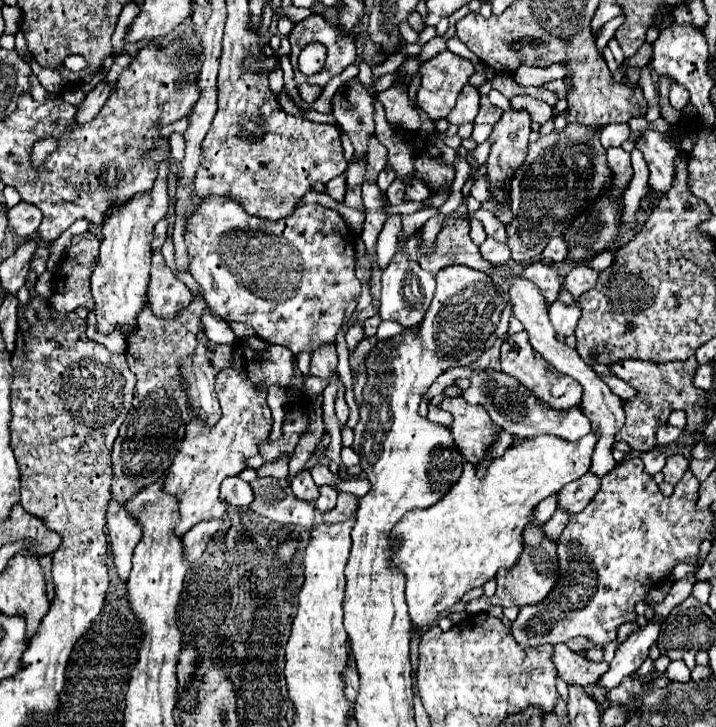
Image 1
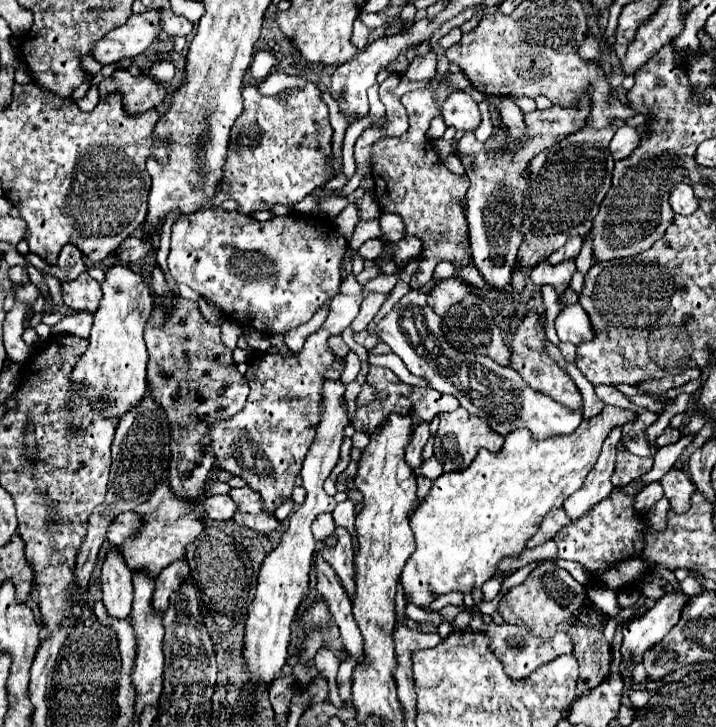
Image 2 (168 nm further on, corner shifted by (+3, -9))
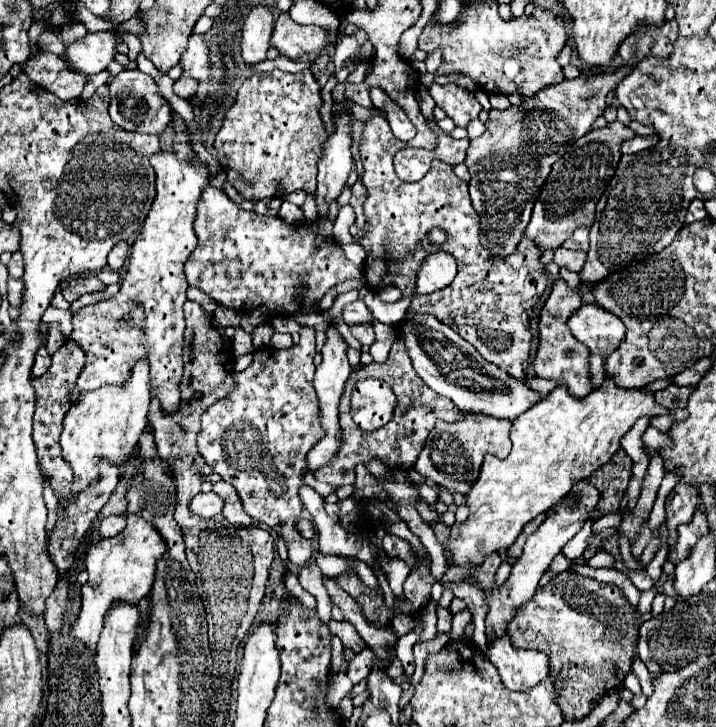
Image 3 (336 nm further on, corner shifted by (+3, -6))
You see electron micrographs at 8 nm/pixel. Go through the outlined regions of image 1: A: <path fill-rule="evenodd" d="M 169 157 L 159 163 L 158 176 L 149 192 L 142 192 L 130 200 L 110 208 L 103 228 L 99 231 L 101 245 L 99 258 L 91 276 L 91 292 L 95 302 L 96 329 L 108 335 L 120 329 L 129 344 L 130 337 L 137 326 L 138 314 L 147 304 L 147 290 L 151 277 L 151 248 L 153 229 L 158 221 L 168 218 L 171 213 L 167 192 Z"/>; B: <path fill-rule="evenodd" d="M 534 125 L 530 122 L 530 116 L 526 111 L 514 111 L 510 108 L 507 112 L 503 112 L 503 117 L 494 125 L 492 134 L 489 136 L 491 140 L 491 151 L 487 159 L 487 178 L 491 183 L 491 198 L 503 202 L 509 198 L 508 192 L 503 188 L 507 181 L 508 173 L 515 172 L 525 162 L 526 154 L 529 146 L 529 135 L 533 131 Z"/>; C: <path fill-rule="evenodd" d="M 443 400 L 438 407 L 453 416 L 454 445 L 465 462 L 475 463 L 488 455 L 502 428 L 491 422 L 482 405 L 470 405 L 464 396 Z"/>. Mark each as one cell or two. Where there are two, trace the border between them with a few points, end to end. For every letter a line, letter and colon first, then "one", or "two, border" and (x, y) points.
A: one
B: one
C: one

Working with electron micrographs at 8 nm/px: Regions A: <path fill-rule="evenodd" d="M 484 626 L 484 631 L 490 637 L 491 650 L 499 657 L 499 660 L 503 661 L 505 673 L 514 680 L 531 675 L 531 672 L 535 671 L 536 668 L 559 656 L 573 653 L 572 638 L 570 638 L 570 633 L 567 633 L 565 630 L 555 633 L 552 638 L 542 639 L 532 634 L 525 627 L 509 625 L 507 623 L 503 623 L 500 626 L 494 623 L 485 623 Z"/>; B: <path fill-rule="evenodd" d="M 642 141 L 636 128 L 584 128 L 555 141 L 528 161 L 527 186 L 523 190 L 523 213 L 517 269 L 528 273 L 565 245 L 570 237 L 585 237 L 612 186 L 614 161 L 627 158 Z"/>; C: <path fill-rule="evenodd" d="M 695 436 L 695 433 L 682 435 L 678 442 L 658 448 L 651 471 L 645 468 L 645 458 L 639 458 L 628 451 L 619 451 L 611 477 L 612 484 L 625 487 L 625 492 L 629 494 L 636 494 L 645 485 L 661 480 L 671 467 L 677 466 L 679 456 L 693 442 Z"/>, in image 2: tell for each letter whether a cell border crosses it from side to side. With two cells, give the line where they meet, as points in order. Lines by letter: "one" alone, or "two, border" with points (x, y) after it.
A: one
B: two, border (617, 128), (608, 144), (613, 161)
C: two, border (650, 471), (636, 478), (623, 486)

